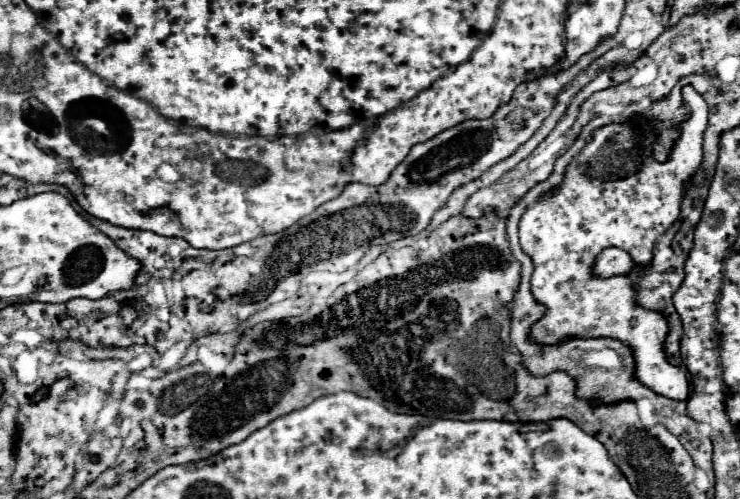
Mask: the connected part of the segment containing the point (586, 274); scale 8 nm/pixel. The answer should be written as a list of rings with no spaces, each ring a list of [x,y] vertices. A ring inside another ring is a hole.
[[[692,85],[682,87],[682,103],[688,109],[688,117],[678,125],[680,137],[670,149],[668,161],[660,163],[652,157],[652,145],[656,141],[654,125],[648,117],[632,115],[626,123],[610,123],[592,133],[592,141],[584,145],[584,149],[566,165],[562,185],[550,189],[544,197],[532,203],[520,223],[518,237],[522,251],[532,259],[534,273],[530,279],[532,297],[546,307],[546,313],[540,317],[540,323],[558,337],[558,341],[566,339],[594,339],[594,337],[610,337],[618,339],[632,349],[634,355],[634,377],[652,389],[658,395],[668,399],[688,399],[688,381],[682,367],[668,363],[664,341],[668,335],[668,321],[660,311],[648,311],[636,303],[636,283],[642,275],[642,269],[652,263],[652,249],[656,237],[662,235],[678,217],[680,203],[688,187],[690,179],[696,175],[702,163],[702,133],[708,125],[708,105],[696,93]],[[606,247],[620,247],[630,253],[634,261],[634,269],[628,275],[613,276],[602,279],[594,273],[594,261],[598,253]]]

